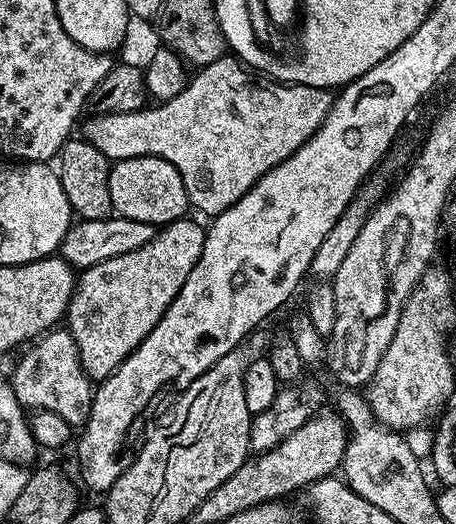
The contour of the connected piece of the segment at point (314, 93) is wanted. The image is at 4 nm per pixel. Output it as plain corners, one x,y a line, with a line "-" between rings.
226,56
215,60
211,64
200,67
196,71
197,74
188,79
183,92
179,92
171,100
160,104
146,105
144,110
136,110
135,112
115,112
114,114
93,114
90,122
86,124
83,130
83,137
88,142
95,144
95,148
99,148
99,152
103,152
103,156
107,156
113,162
119,160
127,160
135,156
159,156
163,160
167,160
171,164
175,164
175,168
183,176
183,184
187,188
187,196
189,197
190,207
194,211
202,210
208,216
216,216
223,213
227,208
231,208
231,204
235,204
248,192
257,181
267,172
271,172
271,168
275,168
279,164
283,164
283,160
287,160
293,155
298,148
307,140
311,140
313,133
323,124
323,120
327,116
327,112
333,107
333,99
335,97
332,89
324,86
308,86
302,82
286,84
281,80
272,80
273,82
257,83
251,75
248,74
246,63
242,62
236,56

